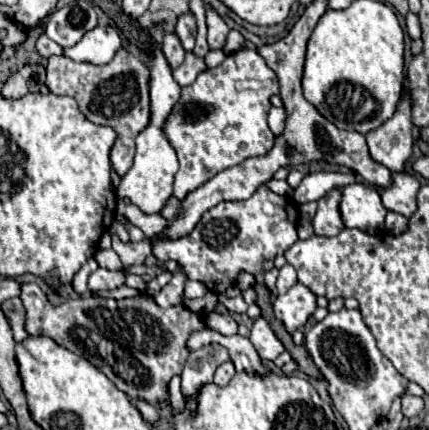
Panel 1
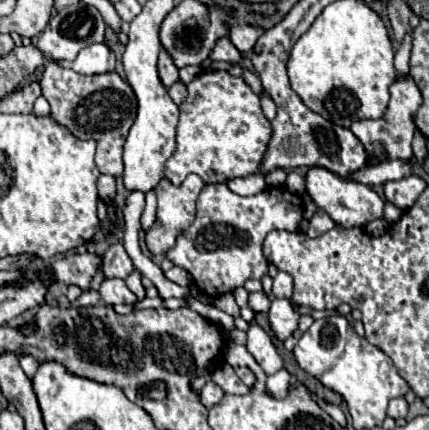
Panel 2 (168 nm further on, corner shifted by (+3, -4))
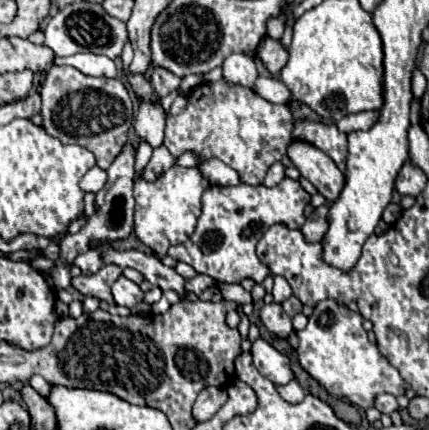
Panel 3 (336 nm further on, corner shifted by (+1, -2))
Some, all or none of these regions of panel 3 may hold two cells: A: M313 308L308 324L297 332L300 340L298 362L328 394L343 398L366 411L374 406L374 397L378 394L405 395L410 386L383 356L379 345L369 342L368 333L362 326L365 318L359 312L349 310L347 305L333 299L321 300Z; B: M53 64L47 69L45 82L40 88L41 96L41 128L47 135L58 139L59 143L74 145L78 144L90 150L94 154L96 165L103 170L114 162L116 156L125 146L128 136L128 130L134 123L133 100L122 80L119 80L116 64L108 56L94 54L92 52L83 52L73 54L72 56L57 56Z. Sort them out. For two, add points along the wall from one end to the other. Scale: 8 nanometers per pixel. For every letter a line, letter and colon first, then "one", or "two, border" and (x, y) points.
A: one
B: two, border (55, 63), (58, 65), (72, 65), (86, 75), (116, 77)

